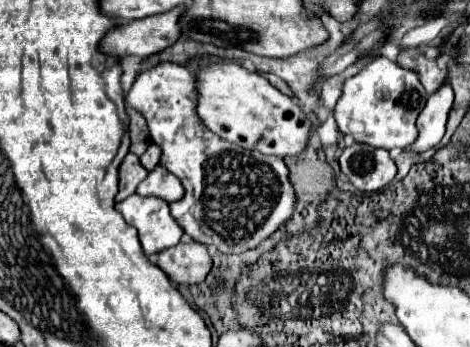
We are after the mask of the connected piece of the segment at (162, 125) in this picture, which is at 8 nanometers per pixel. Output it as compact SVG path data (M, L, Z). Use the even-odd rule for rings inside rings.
M161 61L149 67L137 75L135 83L125 95L125 101L147 119L151 141L163 151L161 165L175 173L185 187L185 197L171 203L171 213L189 237L205 245L259 245L277 227L291 219L295 191L289 183L289 171L283 159L275 155L261 155L259 151L247 151L209 131L195 115L195 81L185 67L173 61ZM251 231L257 231L257 241L251 239Z

